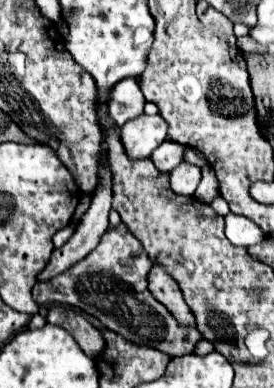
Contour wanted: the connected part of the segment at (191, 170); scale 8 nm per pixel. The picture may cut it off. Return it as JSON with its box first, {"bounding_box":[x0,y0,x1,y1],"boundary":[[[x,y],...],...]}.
{"bounding_box":[170,162,200,196],"boundary":[[[182,162],[170,172],[170,184],[176,194],[192,196],[200,184],[200,168],[188,162]]]}

